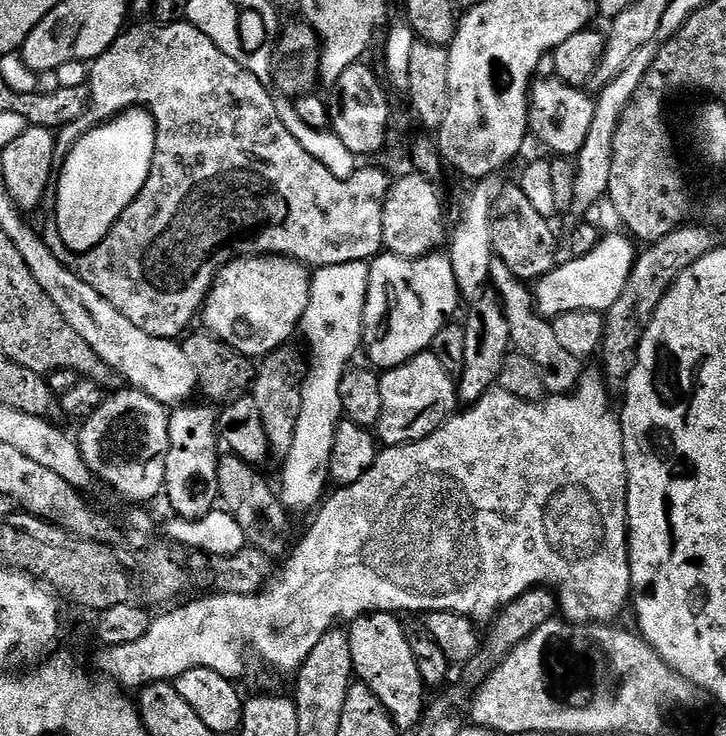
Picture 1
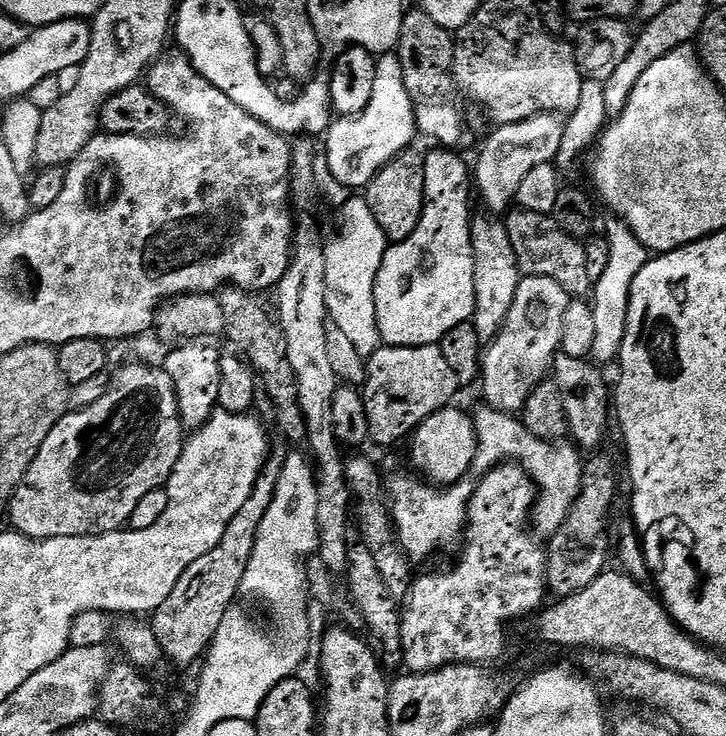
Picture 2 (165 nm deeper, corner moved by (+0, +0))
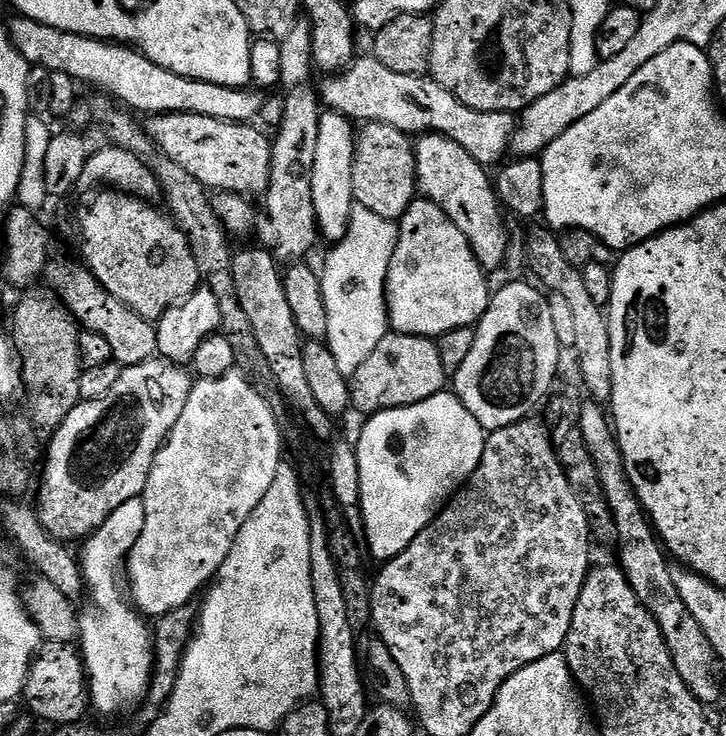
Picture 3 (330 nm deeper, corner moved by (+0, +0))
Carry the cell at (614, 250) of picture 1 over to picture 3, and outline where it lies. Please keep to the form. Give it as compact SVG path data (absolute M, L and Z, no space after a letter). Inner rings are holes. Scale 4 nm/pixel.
M508 284L491 293L484 317L475 325L476 337L470 355L454 373L454 395L464 403L466 410L470 410L470 414L474 414L474 418L478 418L485 433L491 434L499 428L516 424L519 420L529 419L535 413L532 411L549 399L553 391L552 383L557 383L562 345L558 330L554 330L554 317L550 314L548 305L549 297L537 288L532 284Z

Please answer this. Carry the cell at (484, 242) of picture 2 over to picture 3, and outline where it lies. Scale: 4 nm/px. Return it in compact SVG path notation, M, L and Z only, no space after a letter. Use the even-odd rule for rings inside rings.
M440 132L421 135L414 145L416 148L416 187L419 195L423 199L436 201L443 212L455 222L458 230L462 230L462 234L466 234L472 252L476 255L476 260L485 273L492 274L495 268L503 269L508 259L510 237L508 237L508 224L504 221L506 212L500 203L500 197L496 194L494 180L489 169L485 165L479 164L469 152L462 150L462 146L458 146L458 142L454 142Z

